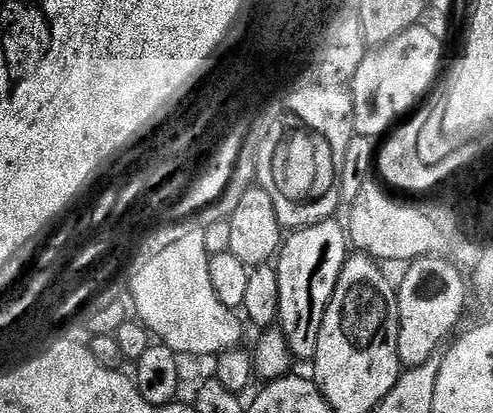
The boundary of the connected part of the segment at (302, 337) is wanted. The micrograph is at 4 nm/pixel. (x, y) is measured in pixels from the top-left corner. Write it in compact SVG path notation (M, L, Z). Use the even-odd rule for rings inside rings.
M317 222L295 229L290 239L281 243L276 254L280 280L280 308L277 325L286 338L287 348L295 359L313 359L316 340L328 300L348 257L348 237L343 223Z

